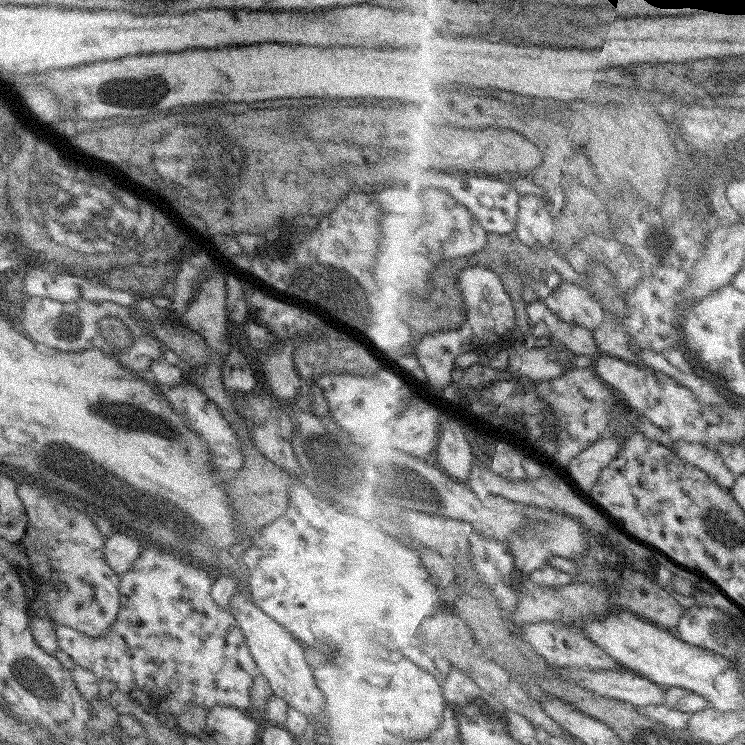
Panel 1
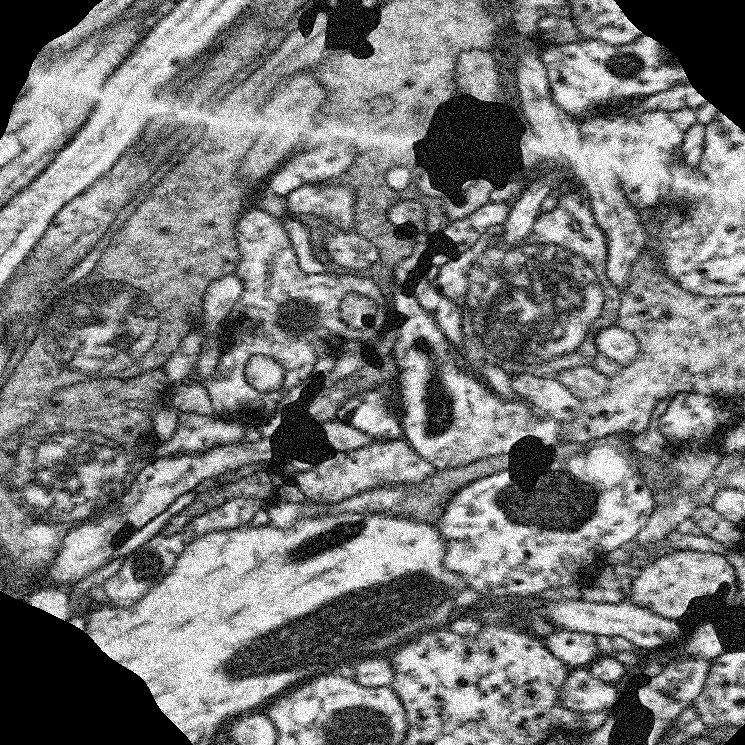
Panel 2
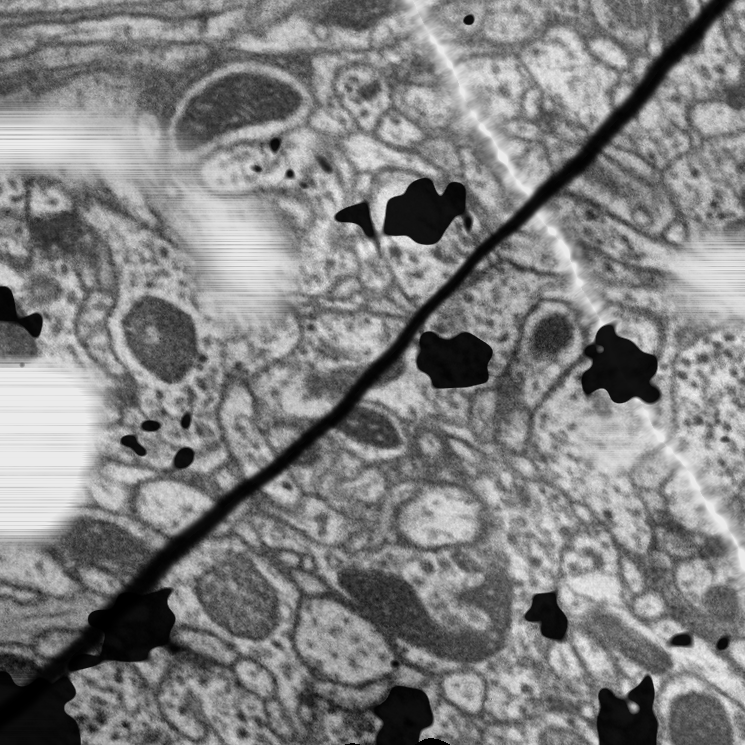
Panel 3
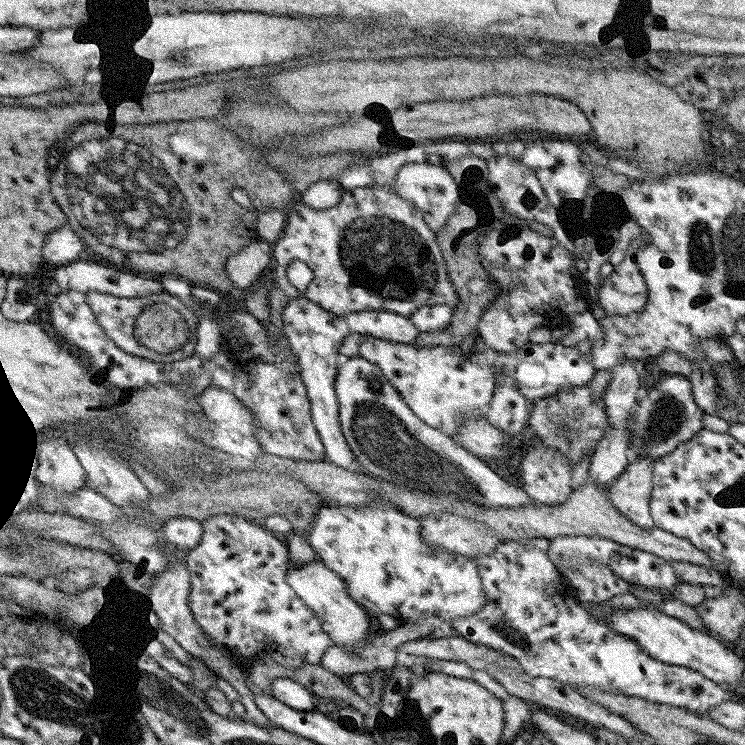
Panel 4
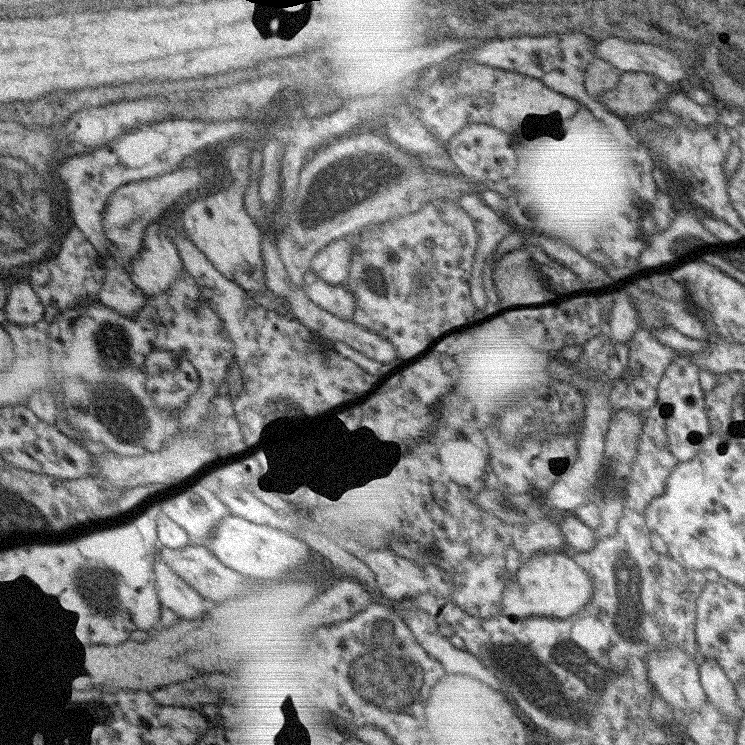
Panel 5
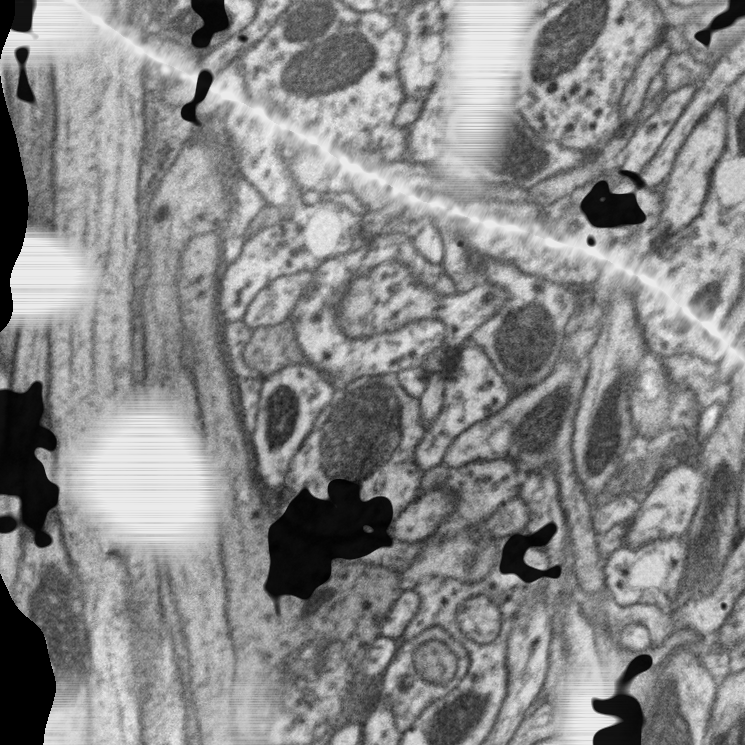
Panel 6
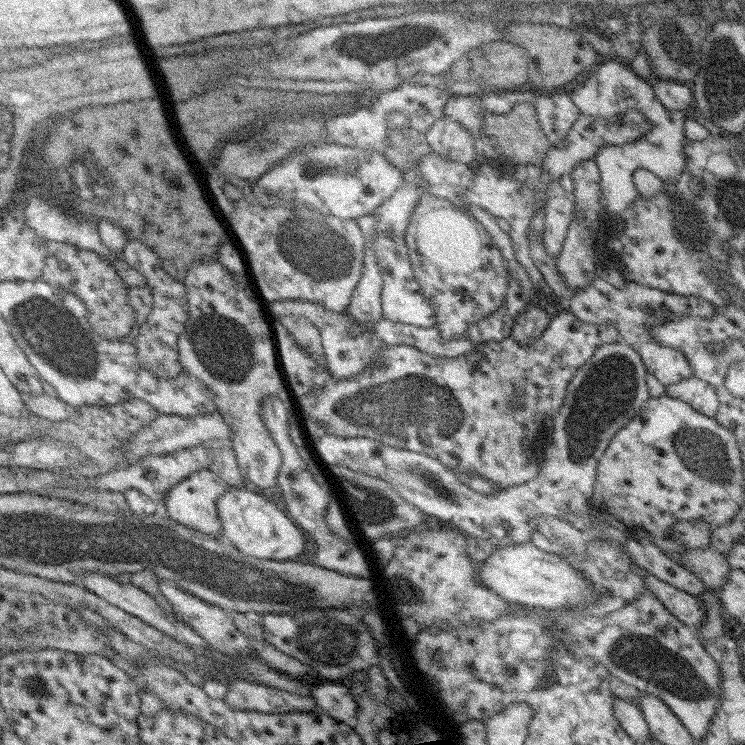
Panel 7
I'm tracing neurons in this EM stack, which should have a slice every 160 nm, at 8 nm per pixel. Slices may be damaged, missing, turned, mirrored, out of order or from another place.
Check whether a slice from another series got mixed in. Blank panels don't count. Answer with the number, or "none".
none

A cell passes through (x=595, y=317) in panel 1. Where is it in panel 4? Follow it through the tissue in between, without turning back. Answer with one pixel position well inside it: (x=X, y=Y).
(x=625, y=292)

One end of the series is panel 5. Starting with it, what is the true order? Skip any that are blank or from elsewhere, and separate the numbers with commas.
5, 3, 7, 6, 4, 1, 2

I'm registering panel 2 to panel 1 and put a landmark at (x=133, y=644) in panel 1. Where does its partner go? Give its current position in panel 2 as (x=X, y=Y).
(x=434, y=713)

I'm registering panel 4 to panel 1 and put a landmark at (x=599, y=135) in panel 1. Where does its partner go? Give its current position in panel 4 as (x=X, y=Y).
(x=644, y=136)

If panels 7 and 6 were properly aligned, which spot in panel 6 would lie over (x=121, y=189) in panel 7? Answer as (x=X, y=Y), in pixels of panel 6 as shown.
(x=313, y=657)

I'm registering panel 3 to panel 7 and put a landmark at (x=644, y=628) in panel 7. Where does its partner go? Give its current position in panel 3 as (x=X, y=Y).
(x=589, y=585)

